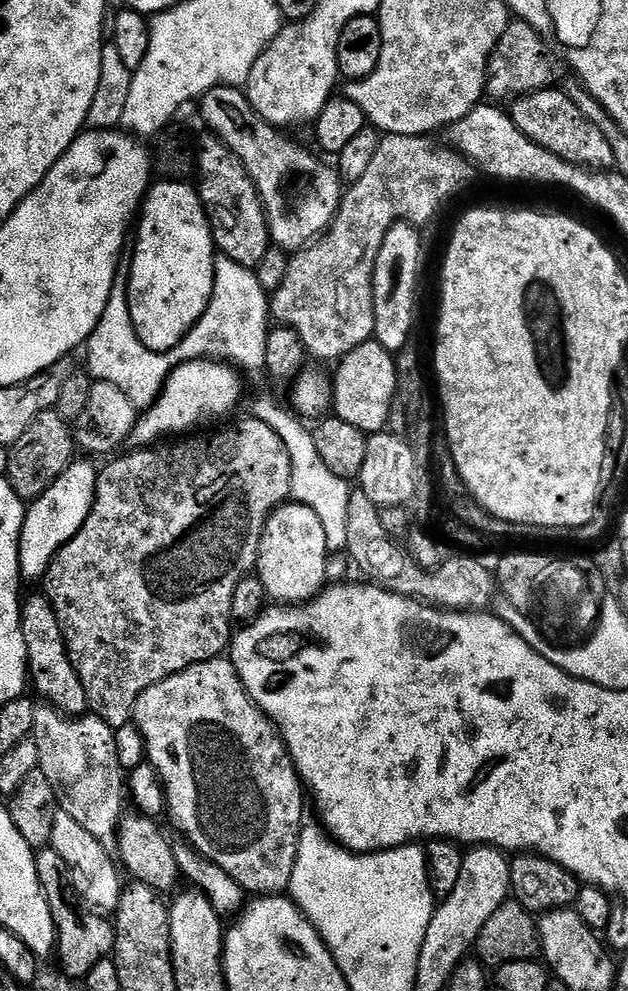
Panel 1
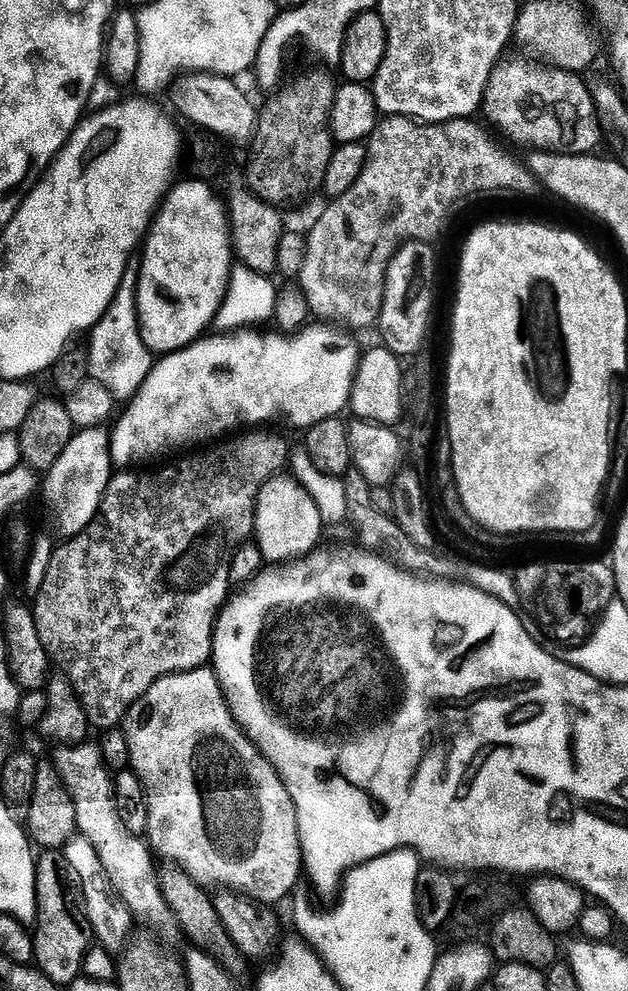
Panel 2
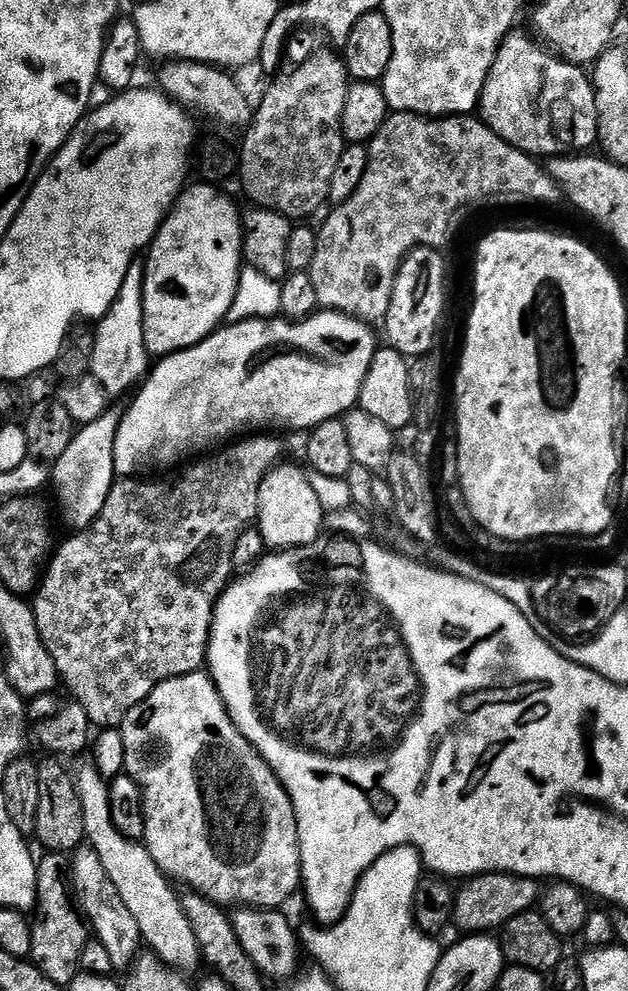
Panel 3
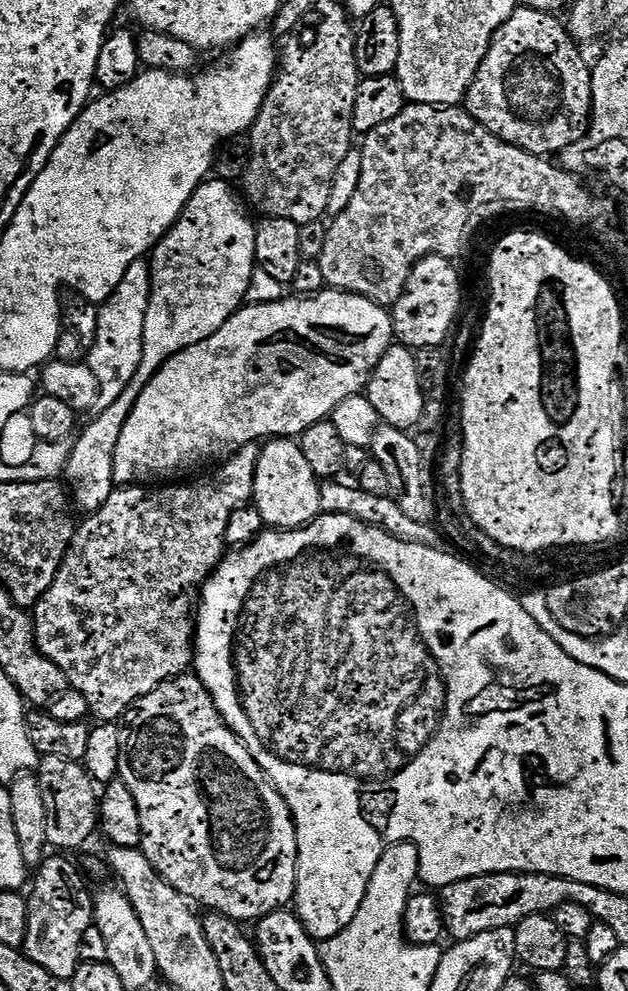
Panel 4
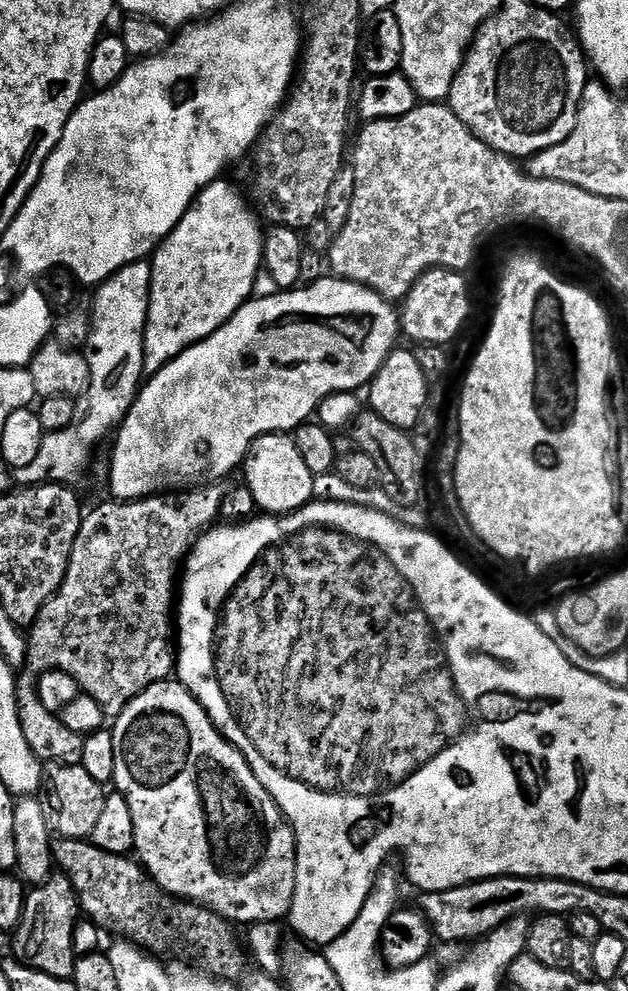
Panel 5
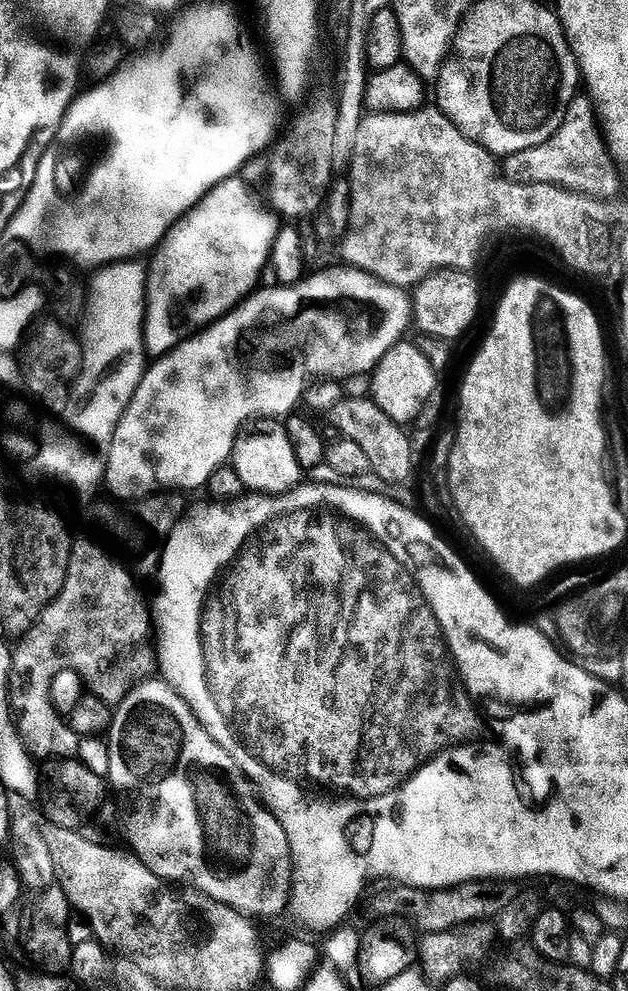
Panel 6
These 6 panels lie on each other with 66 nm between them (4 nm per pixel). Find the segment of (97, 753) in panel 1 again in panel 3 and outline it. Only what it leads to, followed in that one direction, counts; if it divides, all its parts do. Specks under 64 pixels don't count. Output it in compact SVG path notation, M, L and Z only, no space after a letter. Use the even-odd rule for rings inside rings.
M87 760L73 769L73 780L82 802L85 841L102 860L110 880L118 888L139 926L143 943L164 964L169 964L185 974L192 974L202 964L198 940L186 918L183 901L170 888L169 879L160 871L152 855L143 843L123 835L115 826L112 816L111 787L109 781L99 773L95 763Z

